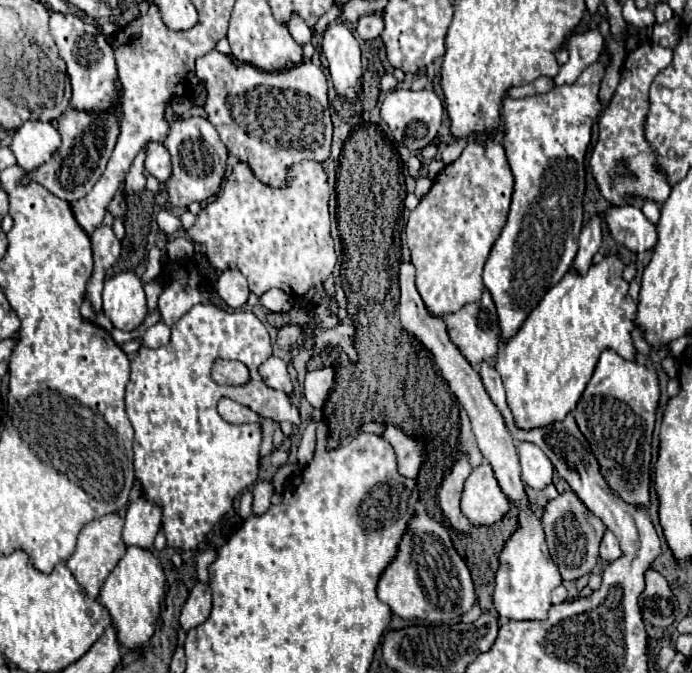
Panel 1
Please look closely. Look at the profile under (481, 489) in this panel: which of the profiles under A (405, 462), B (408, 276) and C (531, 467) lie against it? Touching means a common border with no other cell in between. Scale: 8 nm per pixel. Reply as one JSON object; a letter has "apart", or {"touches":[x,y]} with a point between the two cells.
{"A":"apart","B":{"touches":[498,481]},"C":"apart"}

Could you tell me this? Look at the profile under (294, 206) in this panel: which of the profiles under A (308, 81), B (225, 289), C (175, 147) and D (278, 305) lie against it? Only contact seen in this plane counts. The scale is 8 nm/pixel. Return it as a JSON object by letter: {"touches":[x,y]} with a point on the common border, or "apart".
{"A":{"touches":[287,175]},"B":{"touches":[242,275]},"C":{"touches":[213,197]},"D":{"touches":[279,289]}}

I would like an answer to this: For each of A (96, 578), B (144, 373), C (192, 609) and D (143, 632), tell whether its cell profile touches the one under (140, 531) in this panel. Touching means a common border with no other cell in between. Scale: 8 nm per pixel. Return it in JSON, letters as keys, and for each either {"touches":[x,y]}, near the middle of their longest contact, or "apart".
{"A":{"touches":[121,534]},"B":{"touches":[159,508]},"C":"apart","D":{"touches":[141,547]}}

